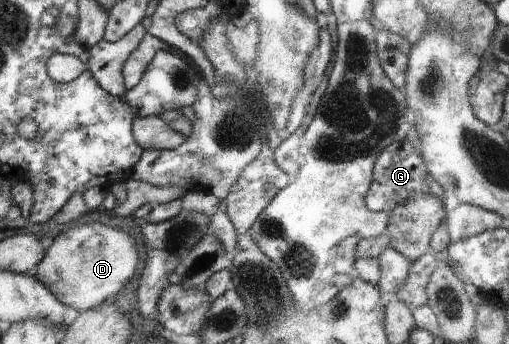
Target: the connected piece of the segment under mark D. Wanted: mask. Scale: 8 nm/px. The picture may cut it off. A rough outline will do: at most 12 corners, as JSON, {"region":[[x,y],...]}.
{"region":[[100,223],[61,232],[39,281],[95,308],[135,275],[133,234]]}

